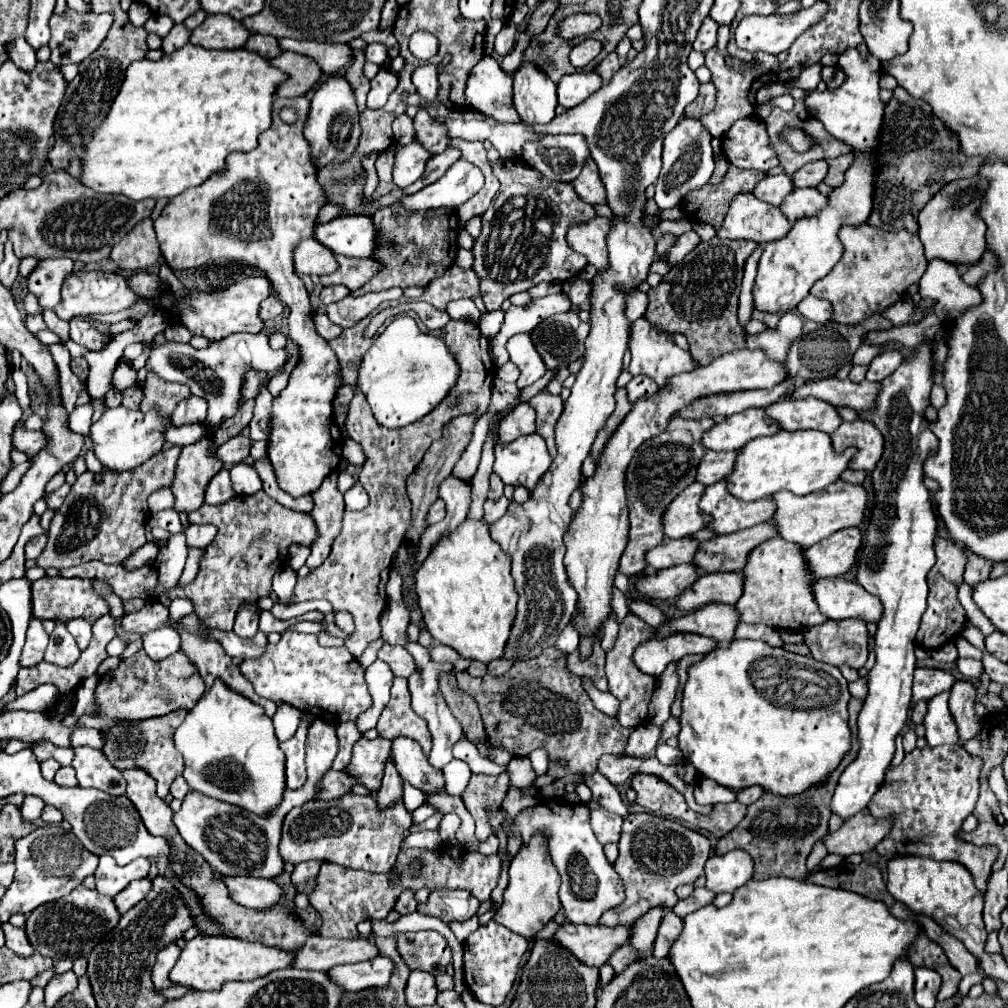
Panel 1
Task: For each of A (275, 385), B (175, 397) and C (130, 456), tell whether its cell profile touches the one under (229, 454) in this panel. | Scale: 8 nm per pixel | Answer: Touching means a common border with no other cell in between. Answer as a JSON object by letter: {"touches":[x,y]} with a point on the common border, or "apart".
{"A":"apart","B":"apart","C":"apart"}

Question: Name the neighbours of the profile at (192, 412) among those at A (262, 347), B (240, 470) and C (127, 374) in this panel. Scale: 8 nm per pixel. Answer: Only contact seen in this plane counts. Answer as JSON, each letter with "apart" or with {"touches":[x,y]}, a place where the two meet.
{"A":{"touches":[206,403]},"B":"apart","C":"apart"}

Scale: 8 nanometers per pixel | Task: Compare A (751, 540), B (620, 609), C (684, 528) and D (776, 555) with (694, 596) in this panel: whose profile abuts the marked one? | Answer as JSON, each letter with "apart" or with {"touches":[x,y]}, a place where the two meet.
{"A":{"touches":[721,571]},"B":"apart","C":"apart","D":{"touches":[742,587]}}

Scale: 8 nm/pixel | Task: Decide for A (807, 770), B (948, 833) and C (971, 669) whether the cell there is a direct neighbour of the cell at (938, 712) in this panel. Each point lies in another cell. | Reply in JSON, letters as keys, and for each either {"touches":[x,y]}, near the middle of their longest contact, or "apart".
{"A":"apart","B":{"touches":[942,744]},"C":"apart"}

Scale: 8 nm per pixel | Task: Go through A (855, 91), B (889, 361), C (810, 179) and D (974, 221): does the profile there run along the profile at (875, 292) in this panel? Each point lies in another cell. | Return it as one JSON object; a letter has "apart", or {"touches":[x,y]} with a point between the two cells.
{"A":{"touches":[842,252]},"B":"apart","C":"apart","D":{"touches":[922,246]}}

